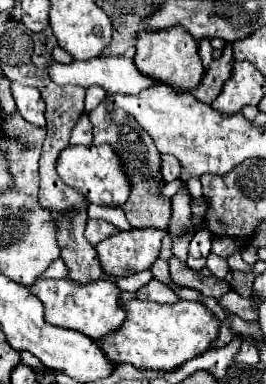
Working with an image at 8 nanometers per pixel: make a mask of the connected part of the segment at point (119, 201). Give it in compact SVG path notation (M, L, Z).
M76 145L76 147L66 147L58 161L56 161L56 169L60 179L70 185L72 189L76 189L78 193L86 195L88 201L96 203L96 205L108 205L108 207L122 207L128 199L130 187L128 187L128 179L120 167L120 159L116 157L114 149L110 145Z

